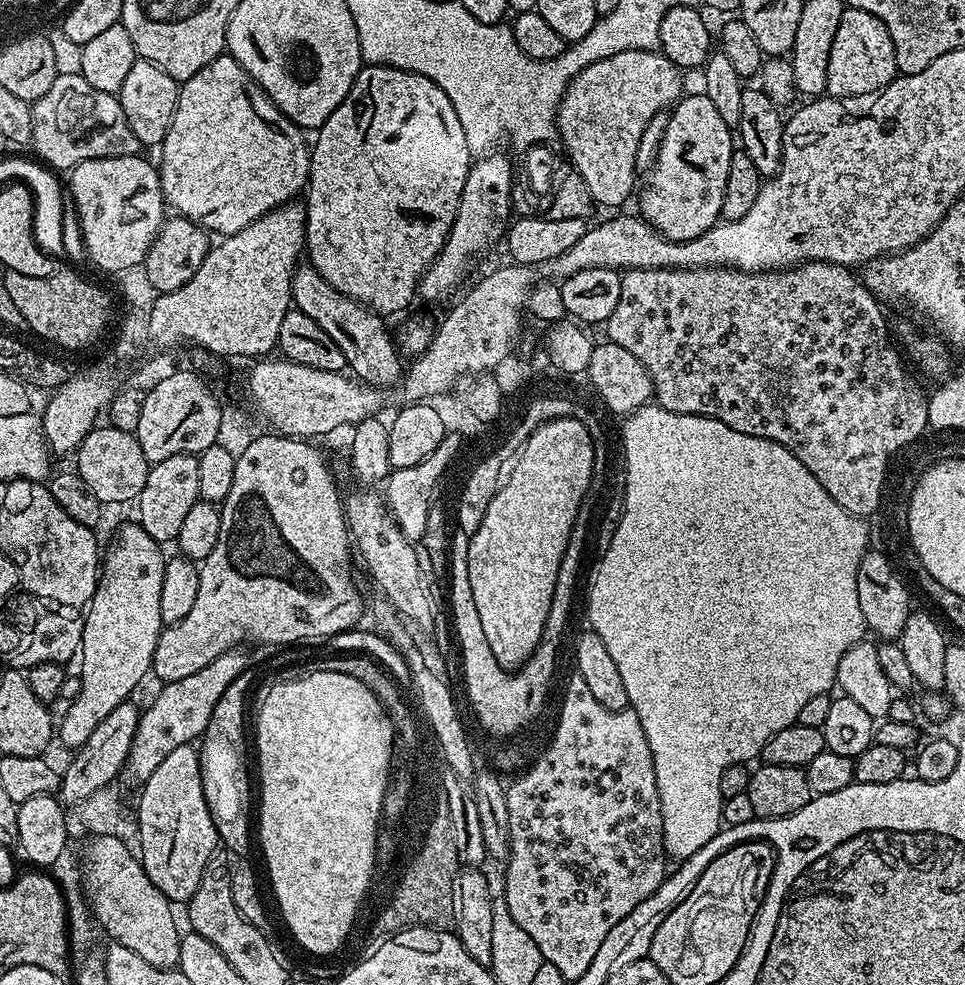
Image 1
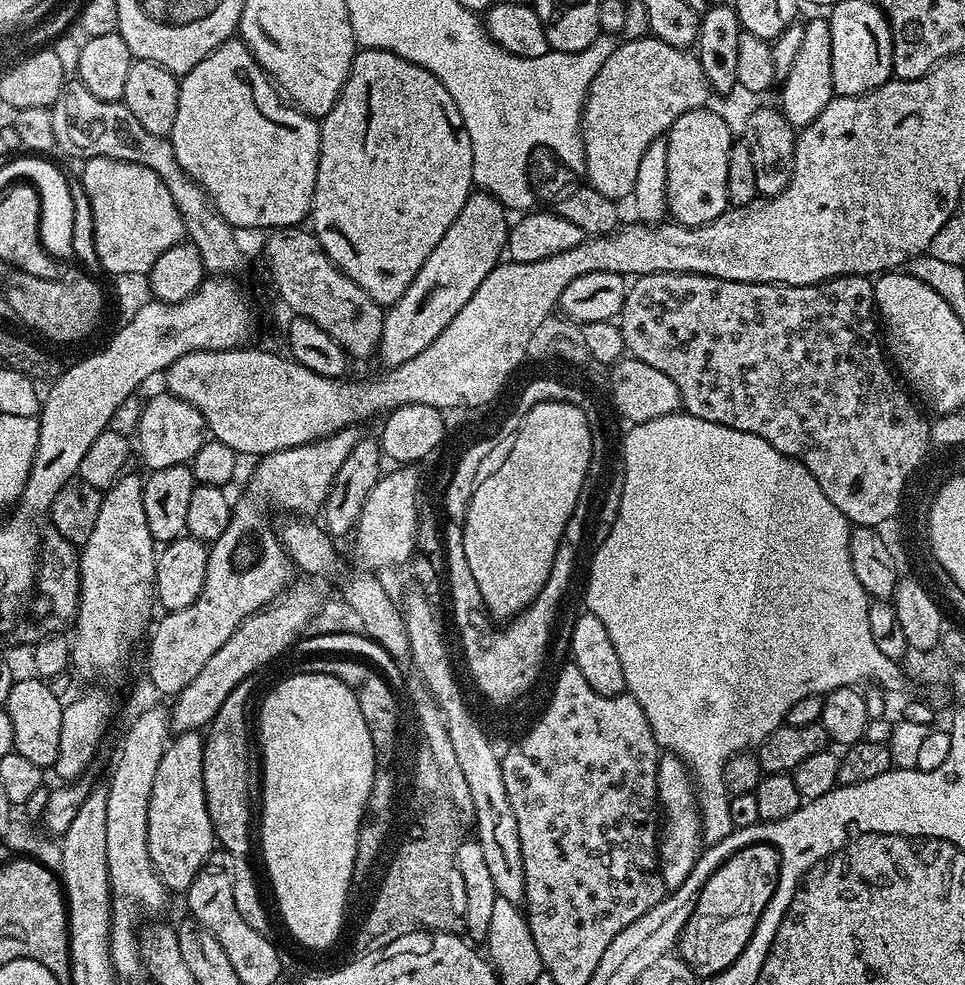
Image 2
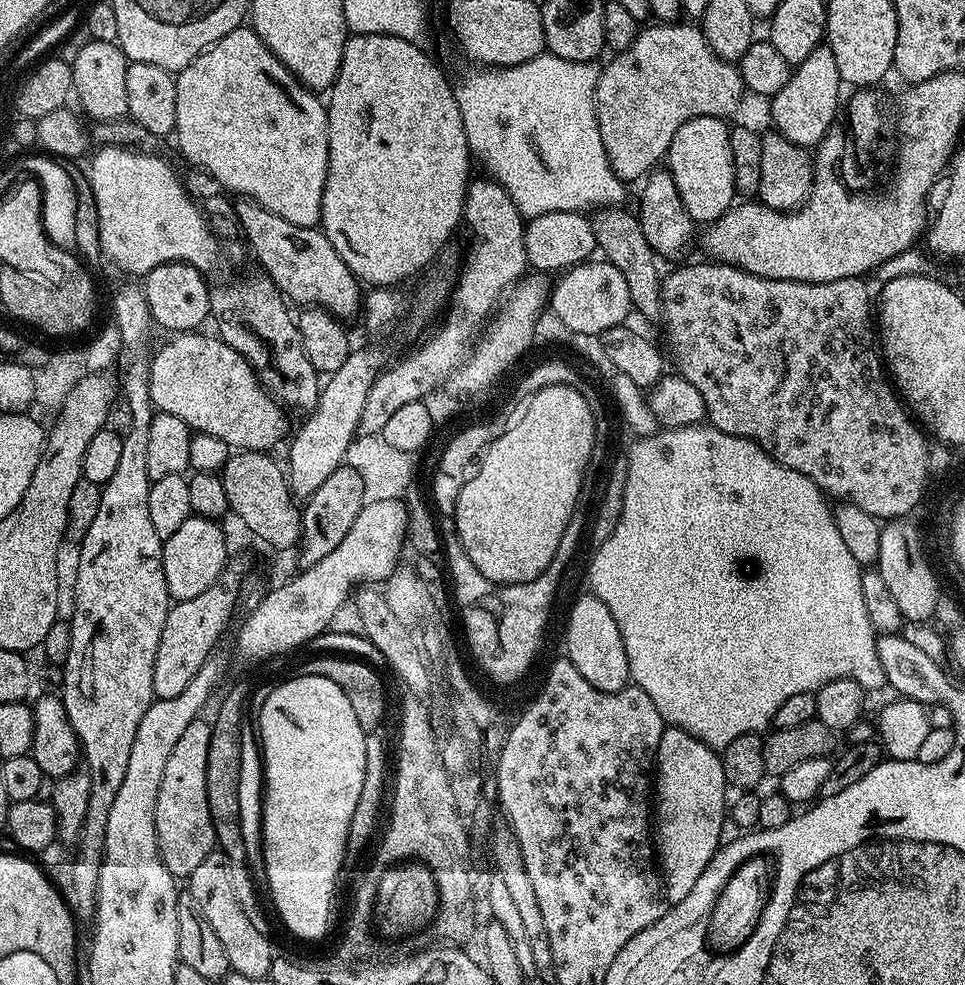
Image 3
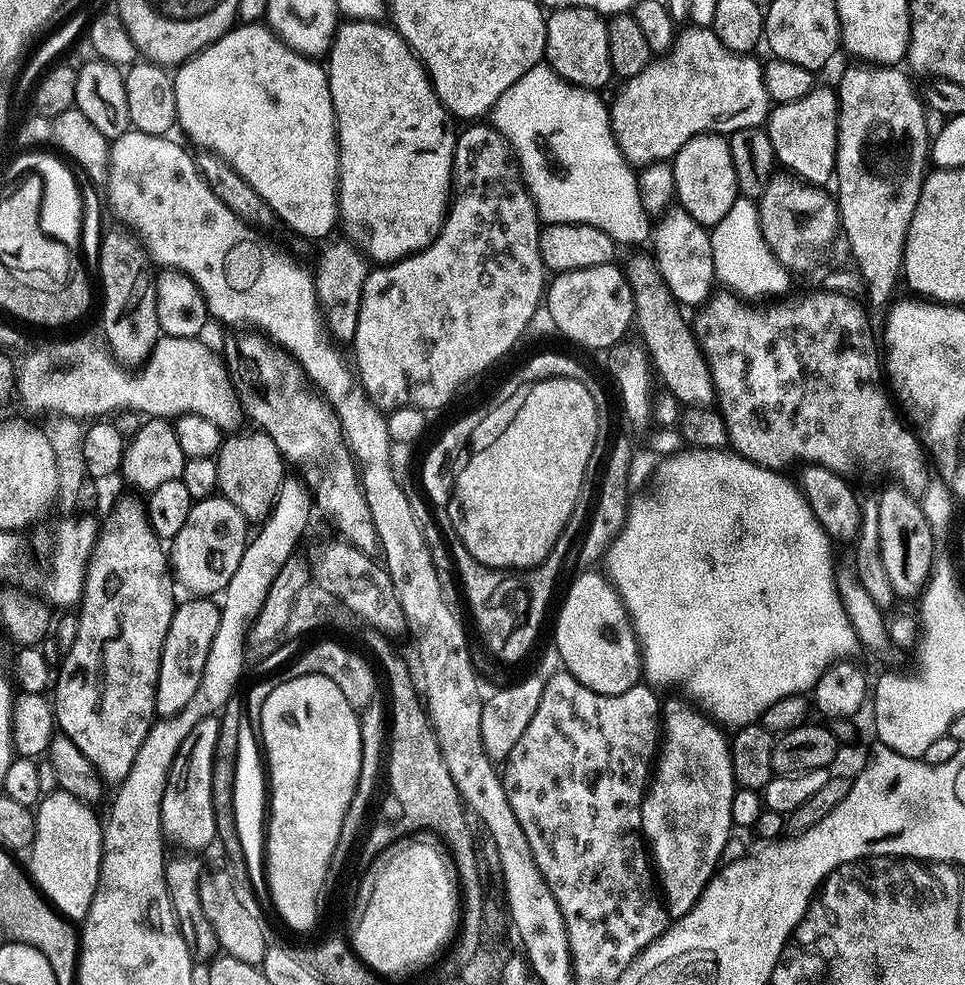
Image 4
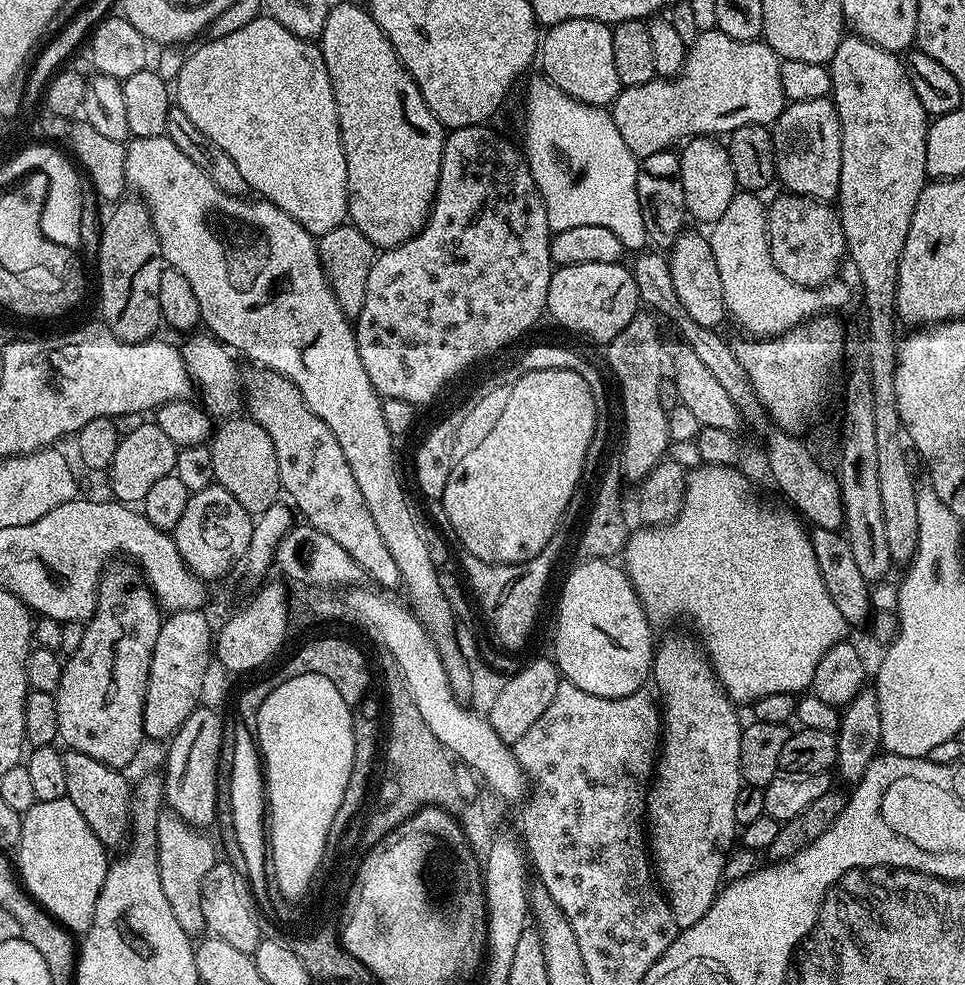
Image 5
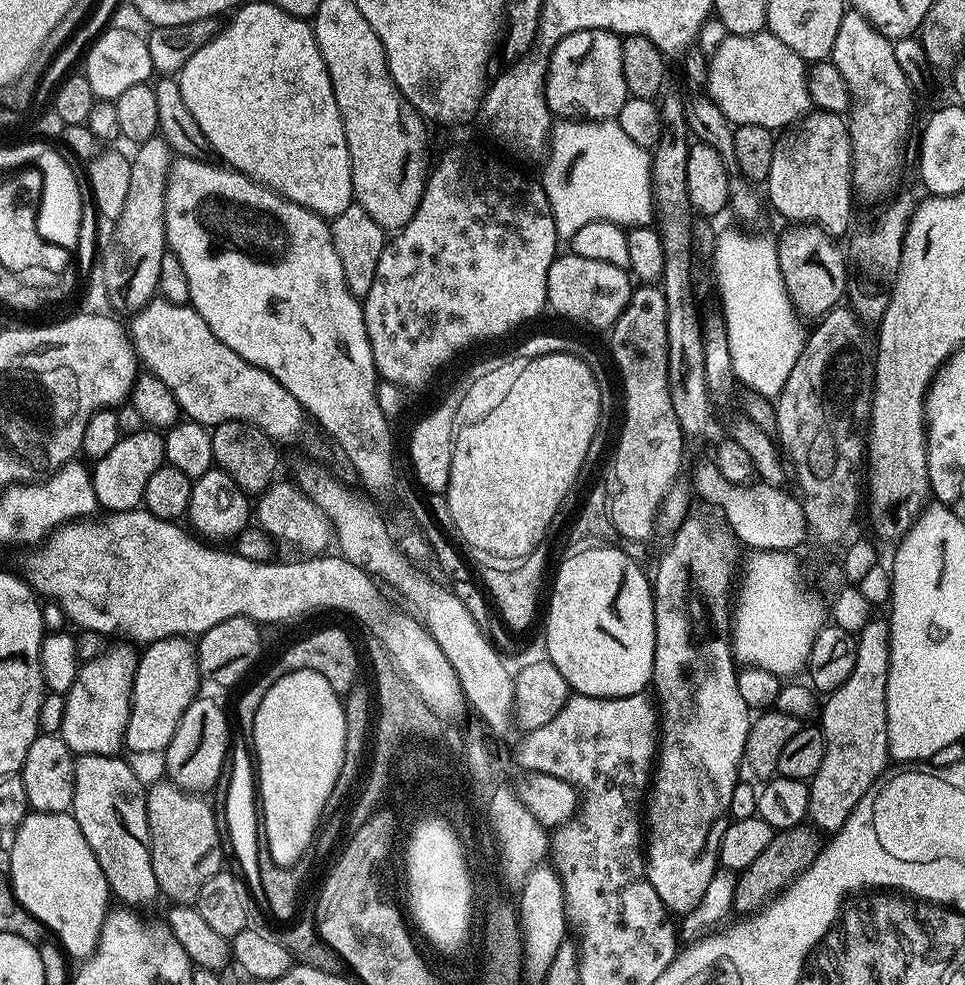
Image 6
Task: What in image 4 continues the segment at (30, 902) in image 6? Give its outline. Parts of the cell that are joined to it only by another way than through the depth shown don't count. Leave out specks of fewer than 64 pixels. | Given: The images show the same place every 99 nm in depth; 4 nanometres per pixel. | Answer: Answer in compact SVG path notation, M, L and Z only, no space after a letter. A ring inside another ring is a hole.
M57 790L47 793L34 809L34 831L30 845L32 853L28 856L26 871L44 899L61 916L73 922L82 922L86 918L100 877L104 830L101 817L96 817L96 812L92 808L95 807L91 803L79 800L74 794Z

